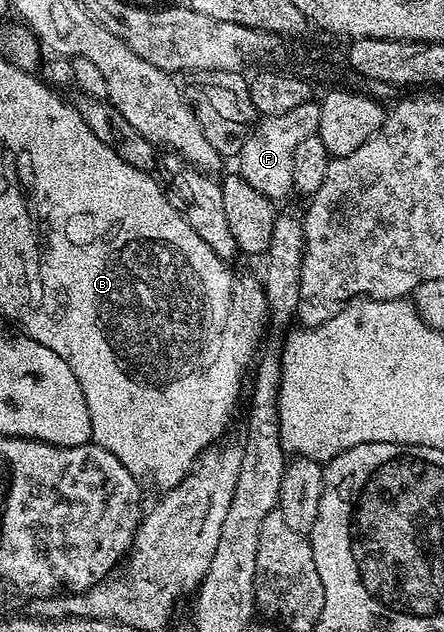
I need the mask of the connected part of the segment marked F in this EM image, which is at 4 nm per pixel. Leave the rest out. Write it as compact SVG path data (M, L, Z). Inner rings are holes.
M311 100L300 108L292 108L292 112L284 112L282 116L266 116L261 121L247 133L242 143L240 173L244 180L248 180L248 184L252 184L252 188L256 188L256 192L264 192L264 196L271 200L279 200L294 190L292 152L296 152L296 144L300 144L300 140L318 133L320 105Z

